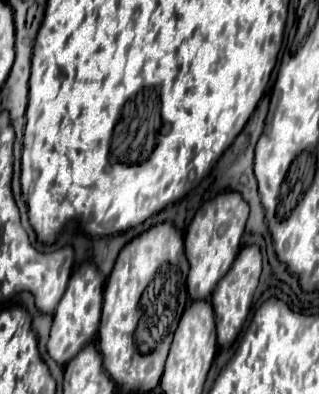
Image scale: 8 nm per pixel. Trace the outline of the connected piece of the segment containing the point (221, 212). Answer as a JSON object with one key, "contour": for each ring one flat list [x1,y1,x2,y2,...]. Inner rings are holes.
{"contour":[[225,192,209,200,193,222,187,228,185,236,185,254,189,260,189,276,187,276,187,292,191,300,211,300,213,290,219,280,229,272,237,252,241,250,241,238,245,232,245,224,249,218,249,204,241,198,241,194]]}

